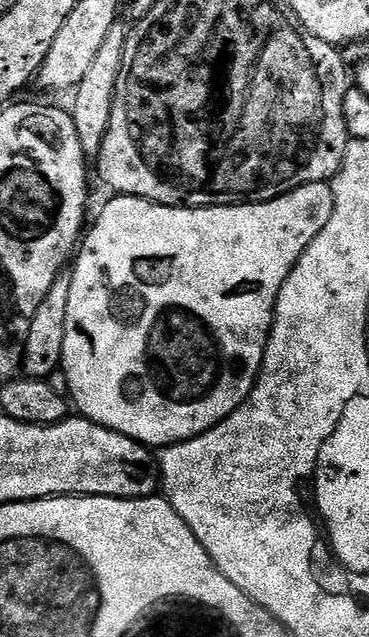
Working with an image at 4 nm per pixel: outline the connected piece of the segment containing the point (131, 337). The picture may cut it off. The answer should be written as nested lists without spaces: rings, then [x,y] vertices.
[[[330,182],[310,183],[309,185],[301,185],[268,203],[241,203],[234,207],[163,207],[159,203],[152,203],[149,199],[138,199],[136,195],[116,194],[111,198],[115,199],[109,200],[104,205],[99,220],[95,224],[92,222],[89,230],[82,236],[81,246],[73,259],[73,270],[71,271],[73,286],[69,288],[69,314],[65,317],[65,349],[63,350],[63,366],[61,369],[67,378],[70,402],[73,404],[74,410],[75,407],[79,410],[76,412],[82,418],[93,421],[110,431],[121,433],[133,441],[142,443],[144,447],[162,449],[170,447],[172,443],[184,443],[209,429],[213,429],[218,423],[225,421],[225,417],[232,415],[250,397],[252,389],[255,388],[255,380],[259,377],[259,370],[263,367],[265,349],[271,336],[271,326],[275,324],[275,306],[279,300],[281,289],[285,285],[289,273],[293,273],[293,269],[299,258],[305,253],[305,249],[309,249],[309,245],[317,237],[317,233],[321,233],[321,229],[325,229],[325,225],[329,225],[329,217],[333,217],[333,193],[331,192]]]

